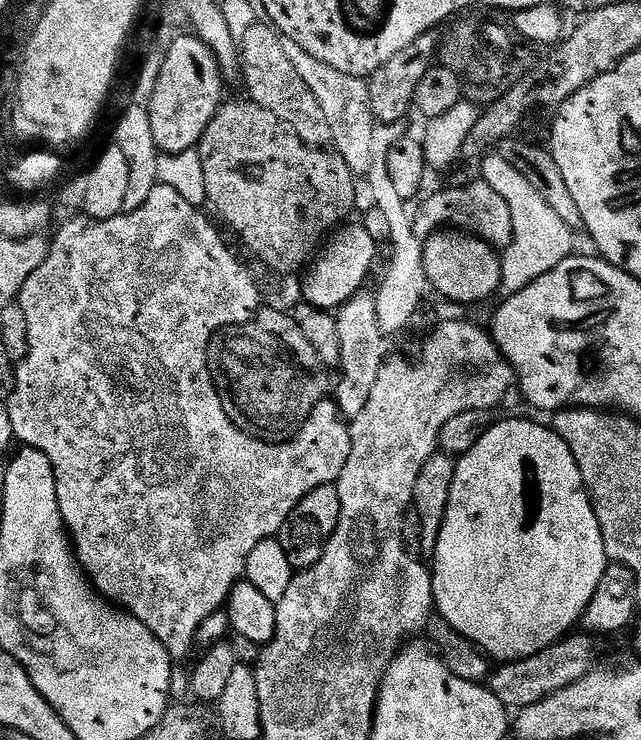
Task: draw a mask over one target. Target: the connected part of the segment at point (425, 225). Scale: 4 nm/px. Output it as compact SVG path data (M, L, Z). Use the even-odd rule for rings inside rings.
M477 182L468 184L465 188L452 188L449 192L440 192L432 196L420 208L418 215L412 221L412 229L420 240L429 240L434 233L444 230L463 230L473 236L478 236L497 250L509 248L514 238L514 222L510 214L510 206L498 190L488 184Z

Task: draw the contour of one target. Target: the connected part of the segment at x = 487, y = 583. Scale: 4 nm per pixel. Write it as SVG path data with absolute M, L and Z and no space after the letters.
M504 420L493 423L492 428L462 457L456 460L454 486L450 486L450 502L446 506L446 518L442 522L440 537L434 553L436 561L430 564L432 574L432 599L439 619L446 621L458 634L462 634L470 643L475 644L481 652L493 661L507 662L530 658L546 646L563 640L581 623L581 616L598 590L598 582L602 582L602 574L610 563L606 554L606 546L602 538L602 530L598 526L598 518L594 514L592 499L588 496L588 487L580 473L578 462L566 442L555 430L532 420Z

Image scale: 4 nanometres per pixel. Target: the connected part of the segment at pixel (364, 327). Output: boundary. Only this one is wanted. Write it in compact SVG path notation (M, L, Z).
M364 295L353 296L339 309L336 316L338 334L342 342L342 358L338 369L340 385L337 388L335 385L334 399L340 411L348 418L355 418L362 414L362 410L366 410L366 402L374 391L374 382L378 382L378 374L384 369L390 356L388 353L390 340L379 325L375 299L371 295L369 297Z

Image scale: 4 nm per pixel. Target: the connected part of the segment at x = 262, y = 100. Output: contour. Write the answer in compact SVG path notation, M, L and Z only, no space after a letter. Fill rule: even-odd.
M257 22L246 32L239 43L239 51L242 79L248 87L247 99L262 106L262 110L270 110L270 114L302 138L304 144L309 144L311 148L327 149L333 143L330 121L322 110L322 102L318 102L310 86L306 86L298 70L294 70L288 49L285 37L271 23Z

